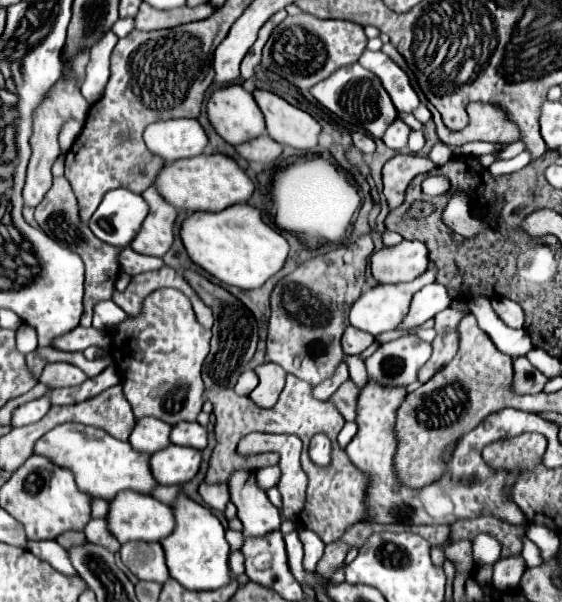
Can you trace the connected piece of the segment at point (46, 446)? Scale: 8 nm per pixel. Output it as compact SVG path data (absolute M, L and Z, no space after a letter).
M64 423L42 435L34 445L38 455L44 455L54 465L62 469L70 469L74 473L74 481L78 489L90 493L92 497L100 497L112 501L118 491L130 489L138 493L150 493L158 483L154 481L148 467L148 453L134 451L130 443L118 441L108 435L104 429L80 425L80 423Z

